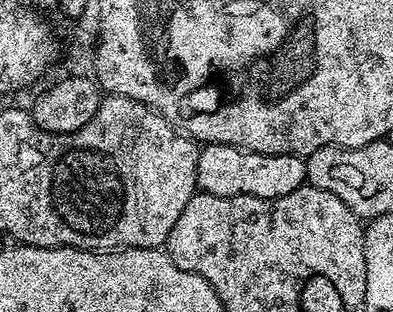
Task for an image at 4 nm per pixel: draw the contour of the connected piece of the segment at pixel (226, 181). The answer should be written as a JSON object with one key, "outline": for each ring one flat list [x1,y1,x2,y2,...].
{"outline":[[206,144,198,154,196,186,201,192,219,196,257,196,258,198,282,198,294,190,305,187,308,175,305,157,290,154,258,154,225,144]]}

